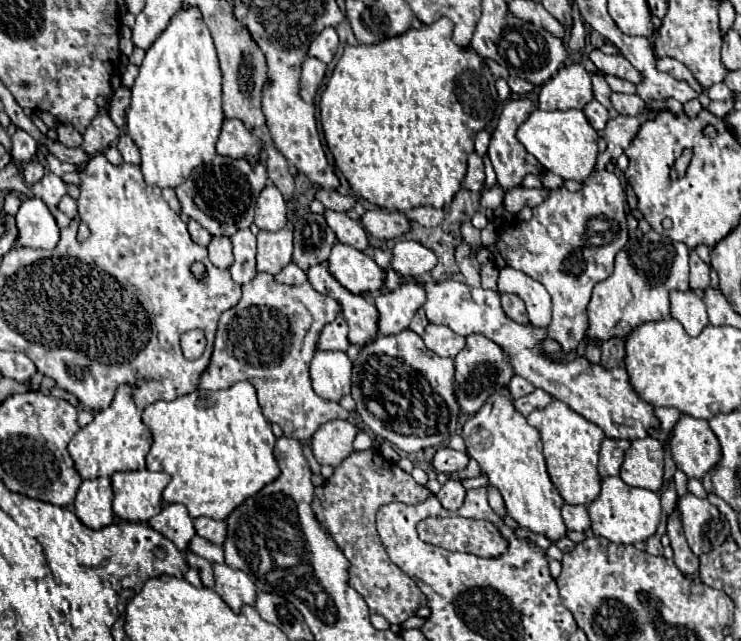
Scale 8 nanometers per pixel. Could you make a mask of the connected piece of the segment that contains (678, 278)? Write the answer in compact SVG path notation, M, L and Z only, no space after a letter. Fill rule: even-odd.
M650 230L646 232L636 244L626 244L614 260L614 272L598 282L592 292L592 300L586 308L588 312L588 330L586 330L586 340L596 340L596 342L606 342L612 338L626 338L634 326L640 326L650 320L664 320L670 316L670 300L668 294L670 290L680 290L686 292L688 288L688 246L682 242L672 242L672 256L668 256L668 246L662 246L662 234Z

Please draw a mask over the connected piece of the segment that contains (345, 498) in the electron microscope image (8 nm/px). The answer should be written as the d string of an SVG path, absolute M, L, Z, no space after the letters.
M378 446L368 450L354 450L334 474L314 490L314 514L324 524L324 528L338 542L340 550L350 560L350 586L362 594L372 614L384 616L390 624L402 624L416 614L418 608L426 606L426 596L416 586L416 582L406 576L386 554L378 532L376 532L376 512L380 506L390 502L424 502L432 492L426 486L414 482L414 478L400 470L394 462L388 462Z

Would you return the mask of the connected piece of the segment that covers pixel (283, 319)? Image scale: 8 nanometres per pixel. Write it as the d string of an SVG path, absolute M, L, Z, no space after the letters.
M258 272L248 284L242 284L242 298L236 304L236 308L226 310L220 316L214 352L208 370L200 378L202 390L220 390L230 388L234 382L246 380L256 388L258 404L262 408L262 414L268 418L268 422L278 424L284 430L284 436L296 438L296 440L310 440L312 434L330 420L346 420L350 412L346 412L338 402L326 402L318 398L310 384L308 366L316 352L316 340L318 330L326 322L332 322L338 316L338 302L334 298L326 298L324 294L318 294L310 282L304 282L302 286L282 286L274 282L272 274Z

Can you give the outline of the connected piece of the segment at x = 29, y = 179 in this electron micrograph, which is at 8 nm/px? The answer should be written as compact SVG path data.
M34 158L34 160L30 160L28 164L24 164L24 168L22 168L22 174L24 174L24 180L26 180L26 184L36 184L38 180L42 180L44 178L44 174L46 174L46 168Z

